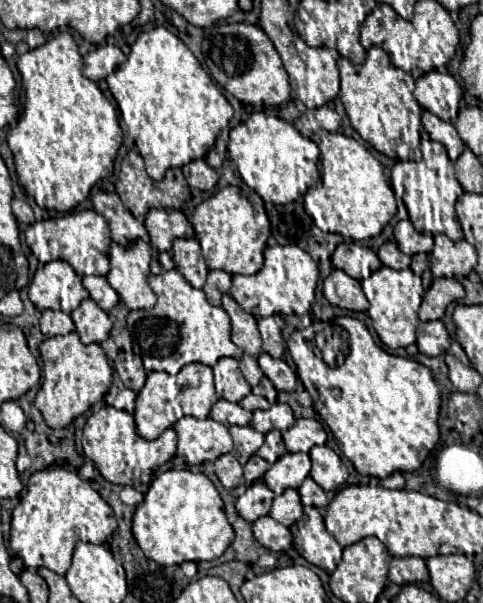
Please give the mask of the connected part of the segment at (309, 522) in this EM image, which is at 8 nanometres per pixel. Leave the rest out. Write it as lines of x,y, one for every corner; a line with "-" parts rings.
304,506
304,520
296,528
294,548
310,564
332,572
342,560
343,549
324,526
324,516
314,506

